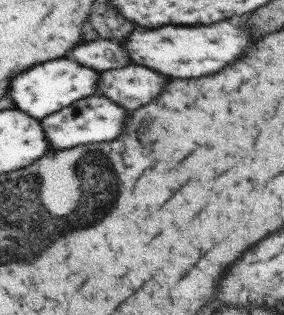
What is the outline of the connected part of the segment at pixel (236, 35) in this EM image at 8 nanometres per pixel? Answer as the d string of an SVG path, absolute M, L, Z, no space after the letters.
M240 17L206 26L164 26L158 30L134 32L126 38L124 46L130 52L133 64L147 66L172 79L190 79L214 74L232 64L234 58L252 44L252 36Z

